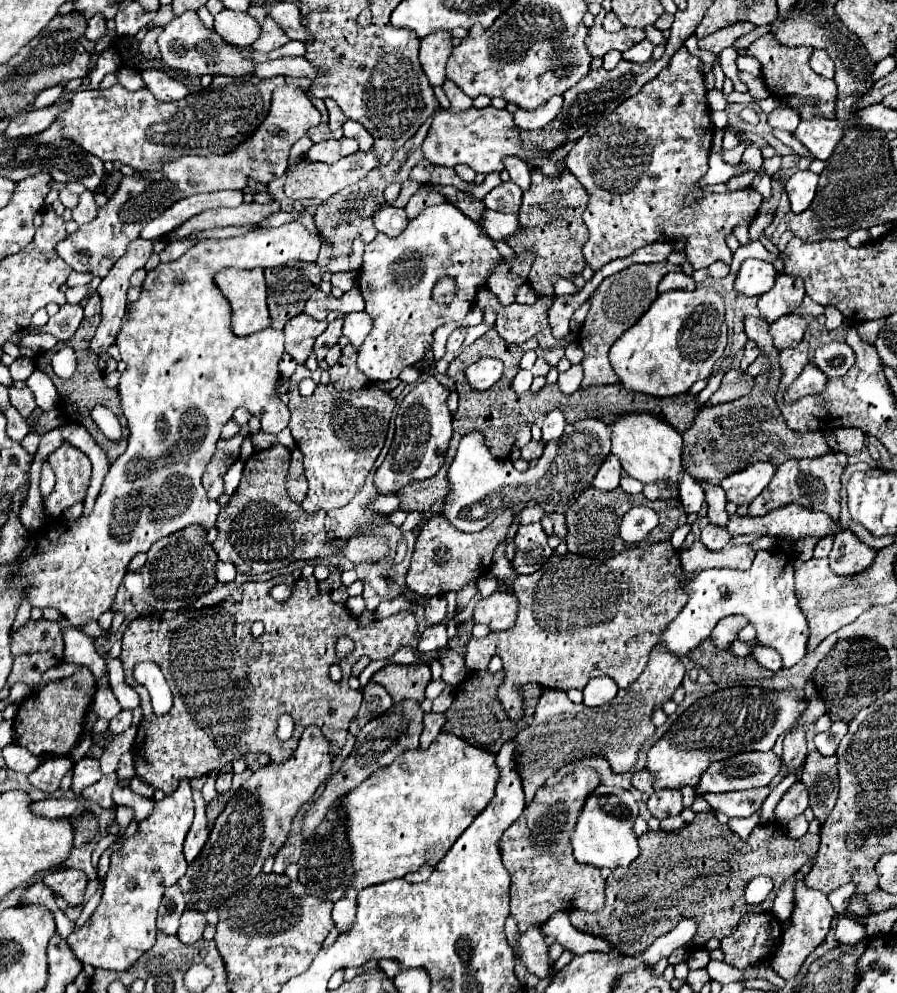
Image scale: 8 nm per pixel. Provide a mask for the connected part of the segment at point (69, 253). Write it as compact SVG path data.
M297 84L277 86L273 90L269 116L265 118L261 128L249 140L245 140L233 154L185 156L165 164L161 172L135 172L133 176L125 176L117 192L109 198L107 206L99 208L99 216L57 244L59 256L77 272L89 272L93 276L105 278L113 268L113 264L125 254L127 244L141 234L143 226L149 220L157 218L163 210L167 210L177 200L201 192L243 190L249 178L267 184L283 176L289 166L287 158L291 146L301 136L305 136L309 128L315 128L319 122L321 122L321 114L311 104L309 96L301 86Z

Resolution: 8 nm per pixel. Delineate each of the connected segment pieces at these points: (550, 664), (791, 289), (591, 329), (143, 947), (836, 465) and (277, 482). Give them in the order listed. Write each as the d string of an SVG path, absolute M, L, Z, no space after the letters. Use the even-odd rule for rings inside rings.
M515 514L515 522L511 524L505 540L497 546L491 564L493 576L503 584L506 582L519 600L517 624L505 632L491 632L481 640L473 638L465 654L467 670L487 670L491 656L499 656L503 660L505 682L501 684L497 694L505 712L514 723L524 715L519 688L527 682L537 682L543 688L555 690L583 690L591 678L609 676L617 682L619 688L627 688L629 684L633 684L643 672L651 648L659 642L657 638L661 638L663 630L687 604L689 594L683 590L683 586L697 574L687 574L681 568L679 550L675 550L671 542L659 542L645 548L629 548L609 560L589 560L577 554L551 556L543 570L515 576L515 570L504 552L508 541L514 539L517 533L519 520L521 516Z
M779 274L773 290L765 292L759 298L759 310L767 318L767 322L775 322L777 318L795 312L805 298L805 286L801 278Z
M669 262L635 264L635 266L629 266L627 270L617 272L601 282L601 286L591 296L591 310L579 332L579 344L585 352L585 358L581 362L581 366L585 370L585 378L581 382L583 388L589 388L595 384L617 384L619 382L619 376L613 372L613 368L607 360L609 348L625 330L629 330L649 310L649 306L655 300L655 288L657 288L659 280L667 272L675 272L675 270L681 270L681 268L675 264L669 264Z
M181 782L181 786L173 794L165 796L161 802L155 802L153 814L147 820L139 822L137 832L131 838L127 838L117 852L111 854L111 868L105 878L103 896L91 922L85 924L83 928L75 926L75 932L67 938L71 950L83 964L91 964L93 968L117 970L117 972L127 970L137 962L137 958L143 952L147 952L153 946L155 934L157 934L157 926L155 926L157 908L161 904L165 888L173 886L181 876L185 876L185 870L187 870L187 862L183 858L183 842L191 824L193 824L191 786L189 782Z
M825 452L819 458L809 458L809 460L787 460L783 462L769 486L749 504L749 516L763 516L775 508L787 506L787 504L801 504L809 510L821 510L827 512L831 518L839 518L839 492L841 484L839 478L845 470L847 454L843 452Z
M281 444L263 452L255 452L247 460L241 484L217 518L219 536L213 542L213 548L217 550L221 562L231 562L241 574L265 574L281 570L293 560L313 560L331 554L341 554L353 564L383 562L389 552L387 538L359 536L341 546L329 544L324 524L326 511L307 514L285 492L289 460L291 452Z

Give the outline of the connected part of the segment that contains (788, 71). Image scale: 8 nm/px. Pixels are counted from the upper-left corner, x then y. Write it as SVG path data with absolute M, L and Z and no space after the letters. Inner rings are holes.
M767 34L759 40L755 40L749 46L749 56L757 58L761 62L761 76L763 82L769 90L771 96L785 100L789 96L799 96L799 98L813 98L815 104L809 106L801 106L801 118L813 118L813 116L823 116L829 120L835 120L835 104L837 104L837 84L835 80L827 80L819 74L815 74L809 66L809 58L813 54L813 48L807 46L797 46L797 48L789 48L785 44L781 44L773 34Z

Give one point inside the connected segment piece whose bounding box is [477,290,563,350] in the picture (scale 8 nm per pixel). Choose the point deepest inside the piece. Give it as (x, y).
(516, 323)

